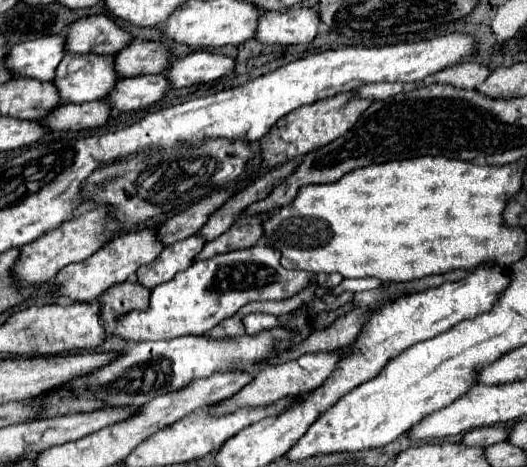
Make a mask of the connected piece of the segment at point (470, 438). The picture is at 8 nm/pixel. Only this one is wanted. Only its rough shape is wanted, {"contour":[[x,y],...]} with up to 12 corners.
{"contour":[[486,426],[466,432],[466,446],[488,448],[508,440],[508,428]]}

